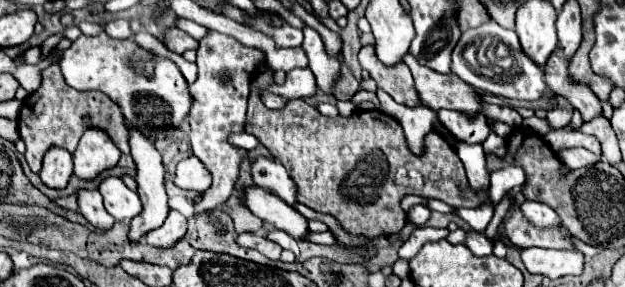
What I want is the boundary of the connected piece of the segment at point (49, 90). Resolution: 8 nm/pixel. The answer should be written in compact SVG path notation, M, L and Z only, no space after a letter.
M55 63L55 65L49 65L47 69L43 69L41 73L41 87L31 93L25 101L23 101L23 107L21 107L21 113L19 113L19 133L21 133L21 139L27 143L27 151L25 151L25 159L31 167L31 171L39 171L41 169L41 159L45 155L45 151L53 145L57 147L63 147L67 151L75 151L77 143L79 143L79 137L85 129L85 123L83 123L83 117L85 115L91 115L91 121L95 127L101 127L109 133L111 141L115 141L115 145L121 149L121 153L129 153L131 147L129 147L129 141L127 141L127 133L131 133L125 125L125 117L121 113L121 109L103 93L99 91L77 91L77 89L71 89L65 81L63 81L63 73L61 73L61 67Z

